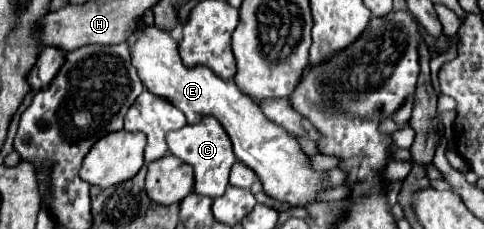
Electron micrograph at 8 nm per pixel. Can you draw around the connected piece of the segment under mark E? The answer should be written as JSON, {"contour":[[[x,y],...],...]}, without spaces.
{"contour":[[[142,19],[138,21],[130,41],[130,55],[144,87],[180,109],[190,125],[202,115],[214,115],[230,135],[238,161],[248,165],[260,177],[264,191],[270,197],[288,201],[290,207],[306,207],[314,203],[316,191],[322,189],[320,183],[324,173],[316,173],[308,165],[298,141],[286,129],[264,117],[260,107],[248,95],[244,95],[232,79],[224,81],[202,65],[186,67],[176,45],[178,43],[172,39],[170,31],[162,31],[154,25],[146,27]]]}

